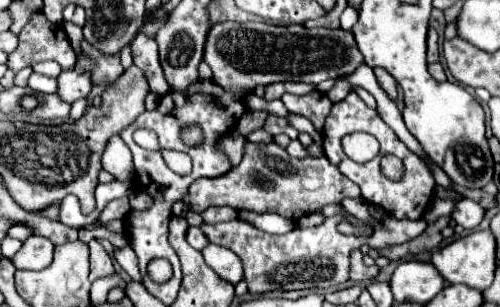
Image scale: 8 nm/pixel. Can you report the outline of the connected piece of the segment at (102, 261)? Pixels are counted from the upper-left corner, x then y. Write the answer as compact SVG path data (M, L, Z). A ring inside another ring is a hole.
M97 239L89 241L89 249L91 249L91 281L97 281L101 277L111 277L115 273L111 257L107 255L107 251L99 245Z

